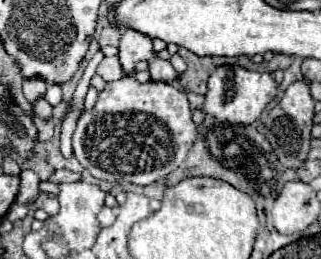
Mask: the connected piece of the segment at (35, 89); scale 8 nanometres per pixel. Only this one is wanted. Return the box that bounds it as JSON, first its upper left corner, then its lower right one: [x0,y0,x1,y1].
[23,77,49,103]

